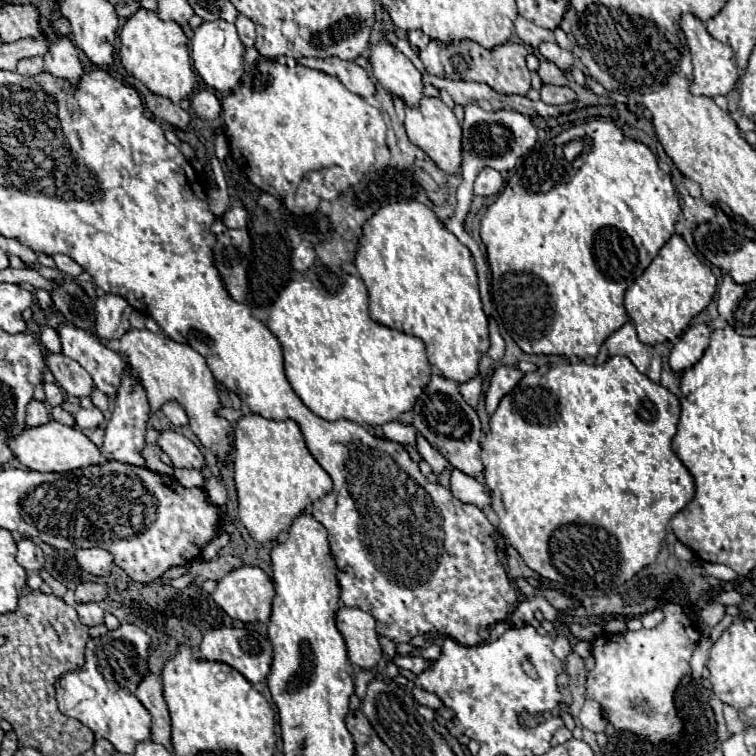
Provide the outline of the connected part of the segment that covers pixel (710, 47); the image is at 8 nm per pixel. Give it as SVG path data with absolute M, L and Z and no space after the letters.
M685 13L681 17L681 29L687 37L687 45L693 57L693 71L695 71L695 81L691 83L691 93L693 95L707 95L707 97L715 97L715 95L727 95L737 79L739 79L739 67L735 61L735 53L729 45L717 41L715 37L711 37L703 25L701 19L697 19L691 13Z

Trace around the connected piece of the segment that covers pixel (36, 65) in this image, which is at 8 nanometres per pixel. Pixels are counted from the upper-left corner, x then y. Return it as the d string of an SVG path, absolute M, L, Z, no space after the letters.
M33 57L33 59L21 59L17 63L17 73L21 75L37 75L43 71L43 57Z

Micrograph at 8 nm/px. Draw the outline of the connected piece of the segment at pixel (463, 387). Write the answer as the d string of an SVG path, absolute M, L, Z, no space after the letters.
M477 373L473 379L469 379L469 381L465 381L465 383L459 385L459 391L461 391L463 399L465 399L471 407L477 407L477 399L479 399L479 395L481 395L481 383L483 383L483 379L481 379L481 375Z

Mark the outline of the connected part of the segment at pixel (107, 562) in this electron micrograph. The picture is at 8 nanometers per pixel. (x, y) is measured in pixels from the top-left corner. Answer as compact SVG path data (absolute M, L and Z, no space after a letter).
M79 549L77 551L77 563L93 573L93 575L109 575L111 567L113 567L113 555L105 549Z

